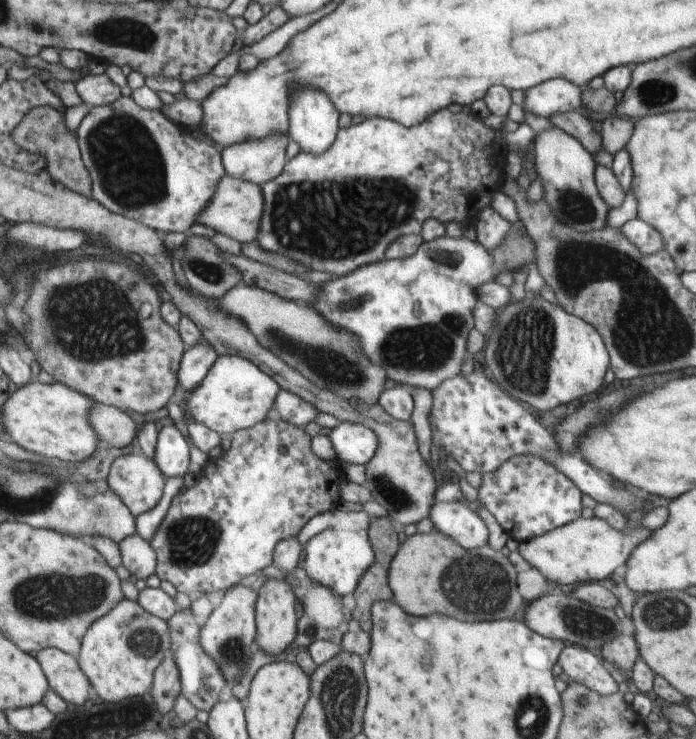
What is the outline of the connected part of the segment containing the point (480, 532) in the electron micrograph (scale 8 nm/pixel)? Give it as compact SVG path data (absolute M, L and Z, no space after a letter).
M434 501L427 517L439 533L451 538L464 549L476 550L488 544L488 529L484 522L476 515L476 512L470 509L468 501Z

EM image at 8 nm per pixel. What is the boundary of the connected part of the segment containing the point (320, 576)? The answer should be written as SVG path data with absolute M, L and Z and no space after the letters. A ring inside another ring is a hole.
M331 528L312 537L305 544L306 557L304 560L307 576L319 582L320 585L331 588L341 597L354 593L362 575L375 561L375 552L368 531L368 528L362 528L358 532Z

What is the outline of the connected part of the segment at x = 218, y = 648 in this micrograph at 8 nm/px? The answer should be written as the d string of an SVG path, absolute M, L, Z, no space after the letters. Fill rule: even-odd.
M236 584L231 586L217 608L210 614L201 628L202 648L218 663L220 671L227 678L227 682L240 672L240 666L249 662L252 655L259 650L255 643L255 604L257 593L252 587Z

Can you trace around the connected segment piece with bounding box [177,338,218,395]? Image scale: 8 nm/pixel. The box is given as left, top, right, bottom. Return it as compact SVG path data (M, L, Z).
M205 338L185 351L179 364L177 384L186 395L203 381L217 356L217 352Z

